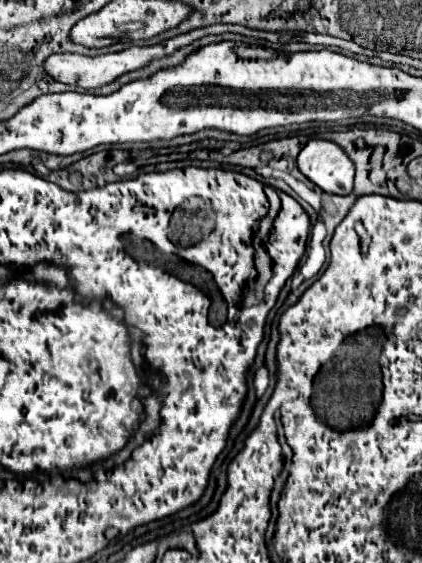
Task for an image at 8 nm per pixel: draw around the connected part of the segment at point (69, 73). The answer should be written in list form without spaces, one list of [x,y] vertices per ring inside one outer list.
[[[213,24],[213,26],[189,30],[189,32],[185,32],[185,34],[177,34],[177,36],[173,36],[173,38],[161,40],[161,42],[155,44],[155,46],[131,46],[131,48],[127,48],[127,50],[121,50],[121,52],[115,52],[115,54],[105,54],[105,56],[95,56],[95,58],[79,56],[79,54],[53,54],[53,56],[49,56],[49,58],[45,60],[43,70],[45,70],[47,76],[51,76],[53,80],[63,82],[63,84],[81,86],[81,88],[85,88],[85,90],[101,88],[101,86],[113,82],[117,76],[121,76],[121,74],[125,74],[125,72],[143,68],[143,66],[145,66],[147,62],[151,62],[153,58],[163,58],[163,56],[167,56],[167,54],[171,54],[173,50],[177,50],[179,46],[191,44],[193,40],[197,40],[197,38],[201,38],[201,36],[207,36],[207,34],[221,34],[221,32],[237,32],[237,34],[261,38],[261,36],[259,36],[259,30],[253,30],[253,28],[245,28],[245,26],[239,26],[239,24]]]

